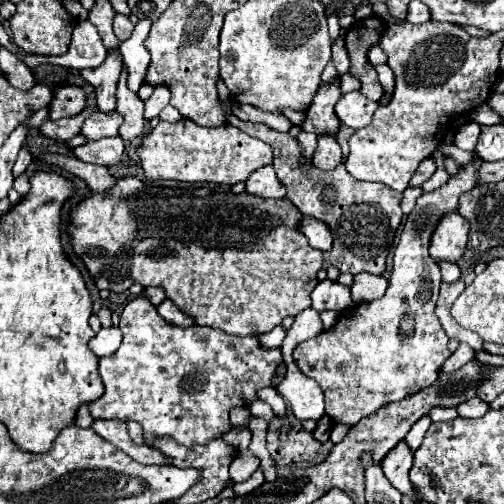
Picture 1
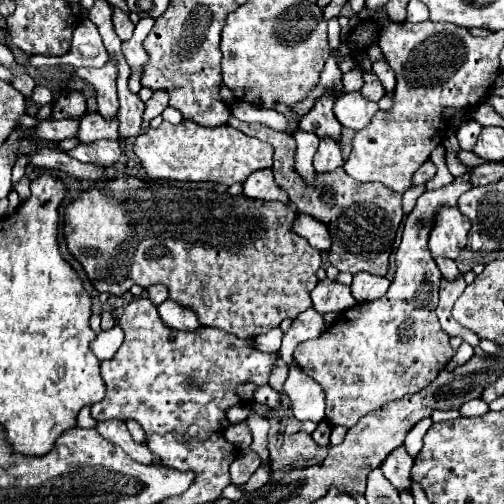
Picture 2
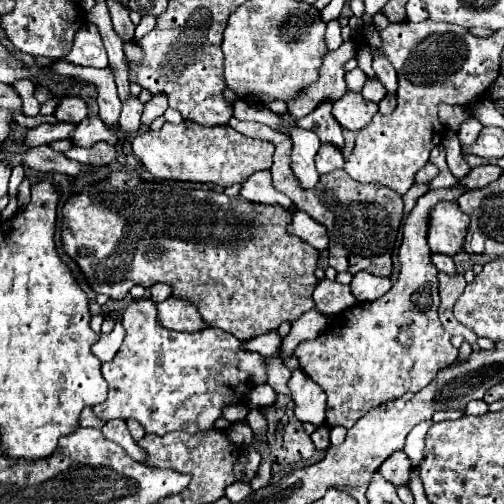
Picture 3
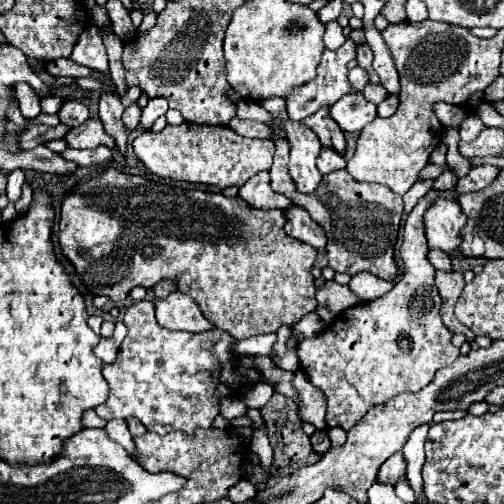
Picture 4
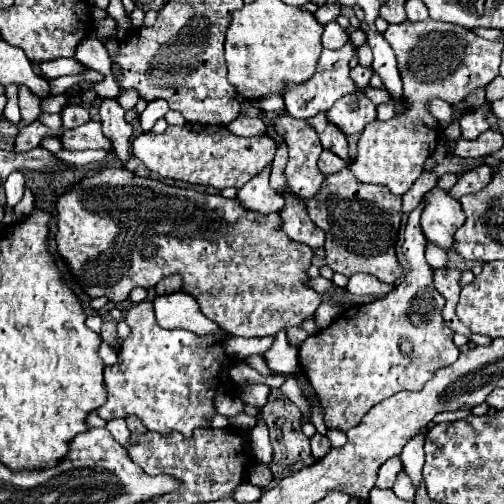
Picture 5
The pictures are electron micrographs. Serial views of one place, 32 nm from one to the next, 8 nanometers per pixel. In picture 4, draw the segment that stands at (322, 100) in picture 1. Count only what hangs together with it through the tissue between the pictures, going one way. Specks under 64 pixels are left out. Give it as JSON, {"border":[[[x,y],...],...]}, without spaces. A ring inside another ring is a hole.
{"border":[[[322,108],[320,112],[304,118],[302,124],[304,124],[306,128],[312,128],[312,130],[318,134],[322,146],[330,146],[330,148],[334,148],[336,152],[344,154],[344,150],[346,150],[344,134],[340,132],[340,126],[332,120],[332,116],[328,116],[328,108]]]}

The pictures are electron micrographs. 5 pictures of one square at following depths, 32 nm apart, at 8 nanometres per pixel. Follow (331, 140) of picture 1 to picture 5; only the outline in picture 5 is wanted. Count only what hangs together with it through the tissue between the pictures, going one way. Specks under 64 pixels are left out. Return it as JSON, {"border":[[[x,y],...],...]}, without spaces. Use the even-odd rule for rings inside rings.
{"border":[[[322,150],[320,154],[320,160],[318,160],[318,168],[322,174],[334,174],[342,168],[346,168],[348,162],[346,160],[340,160],[340,156],[336,156],[334,152],[328,152],[328,150]]]}

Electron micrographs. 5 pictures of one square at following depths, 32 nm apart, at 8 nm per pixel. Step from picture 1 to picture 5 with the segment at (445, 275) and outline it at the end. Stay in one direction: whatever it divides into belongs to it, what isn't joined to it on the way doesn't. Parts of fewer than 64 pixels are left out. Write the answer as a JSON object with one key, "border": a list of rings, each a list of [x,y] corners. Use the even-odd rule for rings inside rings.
{"border":[[[432,244],[426,248],[426,260],[432,268],[446,268],[446,264],[448,264],[446,252],[438,246],[432,246]]]}

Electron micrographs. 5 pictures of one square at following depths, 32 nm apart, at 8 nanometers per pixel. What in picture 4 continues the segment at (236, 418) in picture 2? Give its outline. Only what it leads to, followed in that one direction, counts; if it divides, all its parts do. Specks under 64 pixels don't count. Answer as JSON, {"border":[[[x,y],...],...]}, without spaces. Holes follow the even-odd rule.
{"border":[[[226,398],[222,400],[220,404],[220,414],[226,418],[226,420],[234,420],[234,418],[240,418],[240,416],[246,416],[246,404],[238,398]]]}

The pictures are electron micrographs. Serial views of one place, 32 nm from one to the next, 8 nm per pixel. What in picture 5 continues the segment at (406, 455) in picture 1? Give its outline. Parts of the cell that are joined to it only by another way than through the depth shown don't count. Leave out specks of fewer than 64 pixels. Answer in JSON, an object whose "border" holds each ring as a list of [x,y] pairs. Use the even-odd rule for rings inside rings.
{"border":[[[394,456],[392,460],[386,460],[386,462],[380,466],[376,486],[380,486],[380,488],[392,488],[394,482],[396,482],[396,476],[398,476],[402,470],[404,470],[404,464],[402,464],[400,456]]]}

